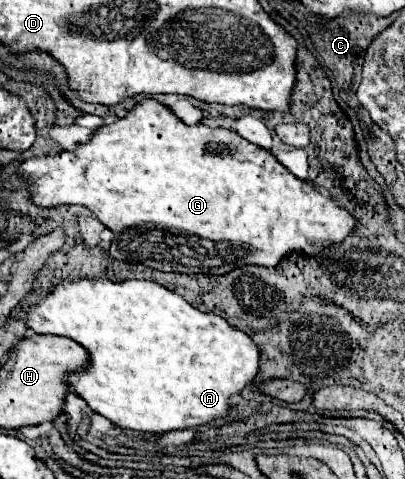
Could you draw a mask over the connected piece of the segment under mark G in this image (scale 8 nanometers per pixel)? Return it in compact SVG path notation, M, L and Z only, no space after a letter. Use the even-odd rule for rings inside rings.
M146 98L140 104L136 104L134 110L130 110L124 118L102 126L100 130L96 130L90 138L90 142L80 144L76 150L72 150L74 158L70 158L70 150L64 150L60 154L54 156L38 156L38 158L28 158L22 162L20 172L32 180L30 192L32 192L32 200L42 206L42 208L50 208L50 206L70 206L70 204L84 204L92 210L92 214L114 232L114 240L110 246L110 254L116 260L126 260L126 262L140 262L144 266L150 266L154 270L160 272L182 272L182 274L210 274L210 276L222 276L228 274L240 266L248 266L248 264L256 264L256 266L266 266L266 268L274 268L276 264L280 264L280 260L284 260L286 256L298 254L298 256L316 256L320 254L324 248L328 248L328 244L336 244L340 240L344 240L352 228L356 228L356 216L352 216L352 212L348 212L346 208L340 208L338 202L334 198L330 198L330 194L326 190L318 190L314 188L308 180L302 180L298 176L294 176L284 164L280 164L280 160L270 152L264 150L252 142L248 142L246 138L242 138L238 132L234 130L226 130L226 128L212 128L204 122L188 126L184 124L168 106L160 104L154 98ZM144 224L154 224L160 226L164 230L154 230L154 234L158 238L152 238L150 232L146 232L142 226Z

